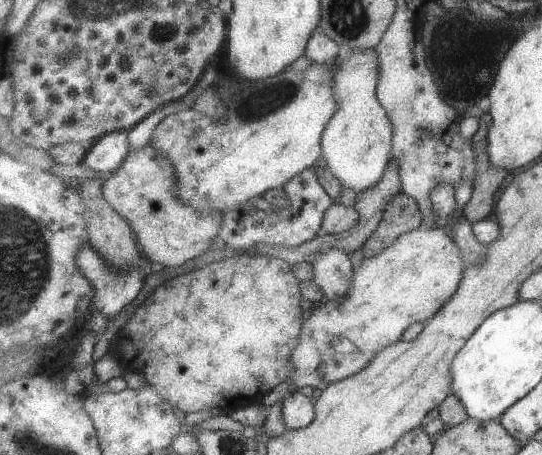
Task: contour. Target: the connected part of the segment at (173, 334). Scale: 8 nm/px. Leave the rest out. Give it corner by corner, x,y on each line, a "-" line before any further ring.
246,254
221,259
218,262
205,265
199,270
178,276
174,280
166,282
164,286
160,286
146,300
146,304
140,306
134,312
132,320
128,320
130,324
126,324
122,328
122,332
115,339
116,349
110,351
110,354
123,366
123,371
130,370
130,372
142,373
145,379
150,380
156,386
156,390
162,394
162,398
176,407
179,413
204,411
208,410
208,408
217,408
221,412
228,413
235,409
261,403
264,396
271,390
274,390
276,386
288,380
292,375
293,370
292,364
290,364
290,356
292,355
292,350
298,344
300,332
307,316
307,312
304,312
300,308
302,299
300,280
296,278
292,266
280,258
267,255

